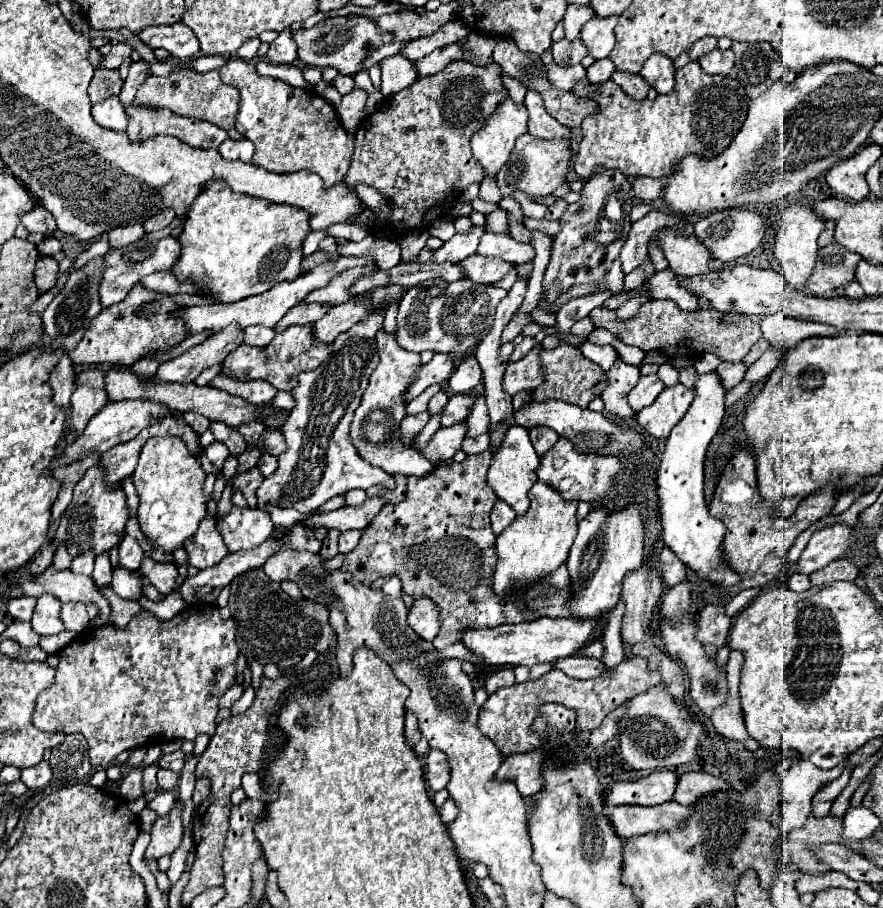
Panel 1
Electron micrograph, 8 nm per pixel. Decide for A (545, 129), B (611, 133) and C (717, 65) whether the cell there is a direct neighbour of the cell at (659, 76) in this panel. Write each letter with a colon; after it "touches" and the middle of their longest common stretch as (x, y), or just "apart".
A: apart
B: touches (674, 87)
C: apart

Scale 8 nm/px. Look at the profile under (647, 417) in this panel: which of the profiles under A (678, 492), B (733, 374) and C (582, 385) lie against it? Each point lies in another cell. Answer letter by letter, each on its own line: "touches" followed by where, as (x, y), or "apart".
A: touches (683, 416)
B: apart
C: apart

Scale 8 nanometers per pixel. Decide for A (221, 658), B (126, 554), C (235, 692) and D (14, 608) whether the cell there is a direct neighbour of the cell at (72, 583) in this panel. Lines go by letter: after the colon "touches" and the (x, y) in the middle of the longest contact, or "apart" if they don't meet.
A: touches (100, 625)
B: apart
C: apart
D: touches (30, 596)

